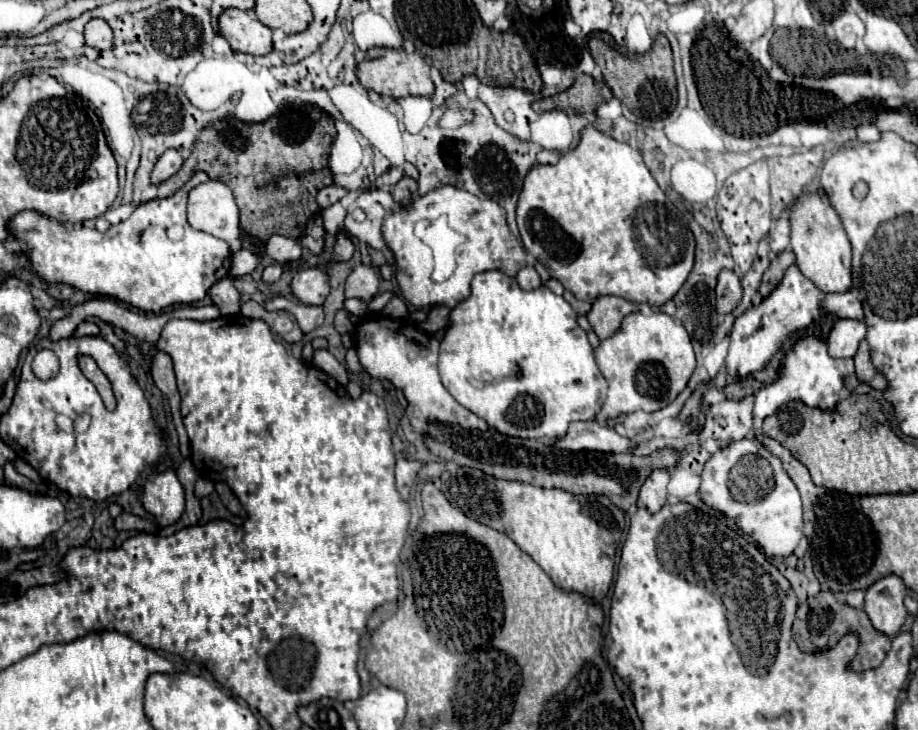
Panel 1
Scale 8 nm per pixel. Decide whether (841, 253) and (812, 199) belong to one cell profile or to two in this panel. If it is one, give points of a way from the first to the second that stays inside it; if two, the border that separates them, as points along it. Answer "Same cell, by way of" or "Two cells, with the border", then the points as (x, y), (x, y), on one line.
Same cell, by way of (809, 219)

